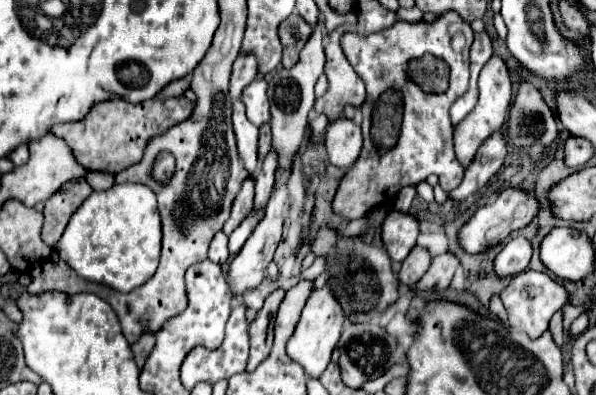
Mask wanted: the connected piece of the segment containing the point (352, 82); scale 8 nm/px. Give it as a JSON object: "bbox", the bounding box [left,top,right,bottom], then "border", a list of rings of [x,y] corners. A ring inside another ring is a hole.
{"bbox":[315,25,365,121],"border":[[[339,25],[325,37],[325,75],[329,87],[325,95],[315,101],[315,111],[327,115],[329,121],[339,119],[345,105],[361,105],[365,102],[365,85],[339,47],[341,33],[345,33],[345,29]]]}

